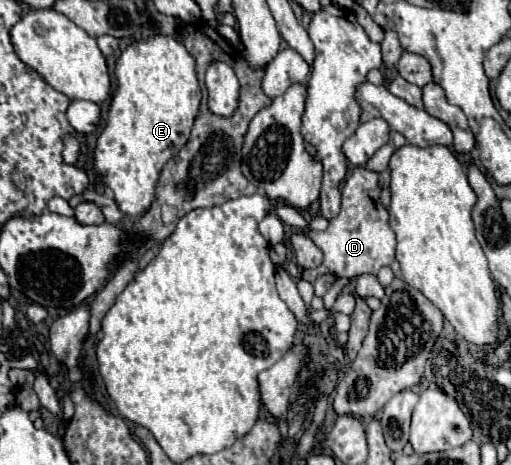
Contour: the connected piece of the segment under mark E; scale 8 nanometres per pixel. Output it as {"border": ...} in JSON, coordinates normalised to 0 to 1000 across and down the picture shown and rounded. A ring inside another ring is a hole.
{"border":[[[303,75],[288,92],[256,92],[225,140],[229,196],[221,204],[209,269],[190,299],[186,368],[225,415],[225,432],[245,462],[276,462],[303,432],[303,398],[331,342],[350,333],[374,295],[374,277],[393,226],[393,187],[386,170],[382,123],[339,80]]]}

